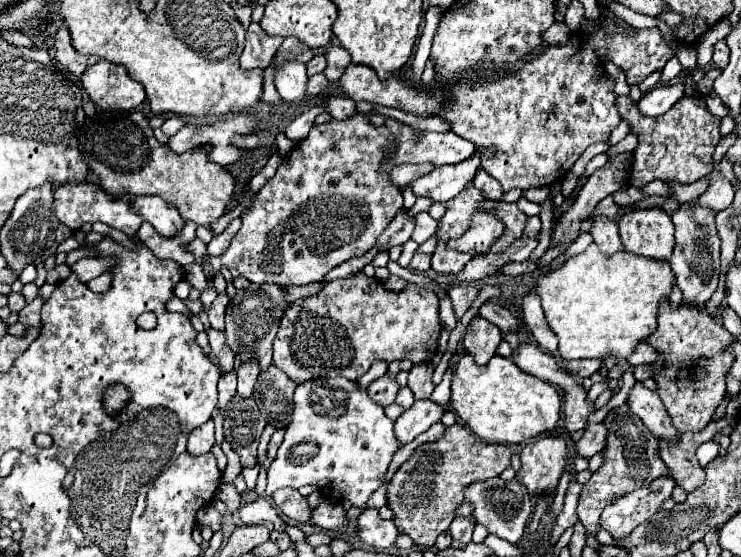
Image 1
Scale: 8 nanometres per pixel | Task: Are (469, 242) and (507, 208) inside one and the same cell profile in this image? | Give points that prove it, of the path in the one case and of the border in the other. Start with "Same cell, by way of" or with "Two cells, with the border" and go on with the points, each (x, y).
Two cells, with the border (489, 212), (490, 215), (497, 217), (506, 226), (504, 234), (491, 246), (490, 252)

